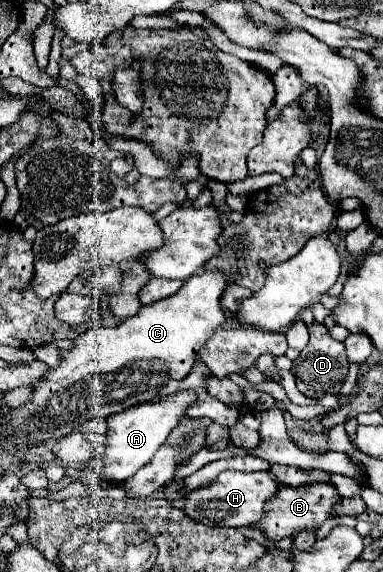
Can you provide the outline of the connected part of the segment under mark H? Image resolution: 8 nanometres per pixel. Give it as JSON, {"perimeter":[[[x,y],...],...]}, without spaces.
{"perimeter":[[[224,471],[210,487],[194,489],[188,495],[188,503],[184,513],[192,519],[214,525],[214,527],[248,527],[264,517],[264,507],[278,491],[278,483],[270,471],[256,473],[240,473],[240,471]]]}

